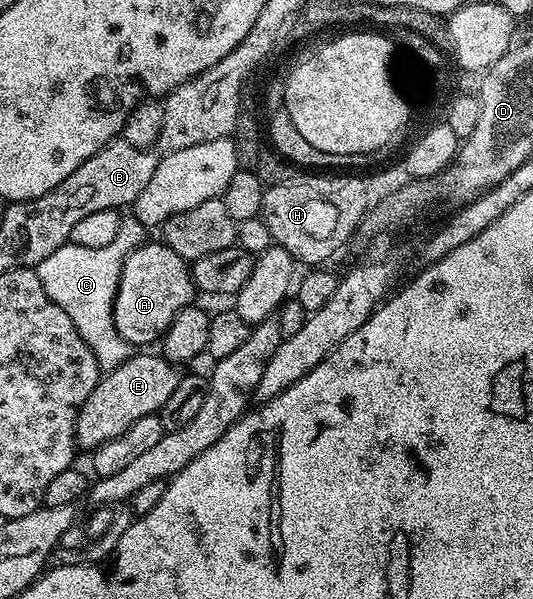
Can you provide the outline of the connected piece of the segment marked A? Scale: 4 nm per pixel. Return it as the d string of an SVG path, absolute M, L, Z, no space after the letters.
M147 240L123 260L119 287L115 297L115 327L133 348L147 348L151 341L162 339L173 324L177 312L196 301L195 282L186 258L177 256L161 240Z

